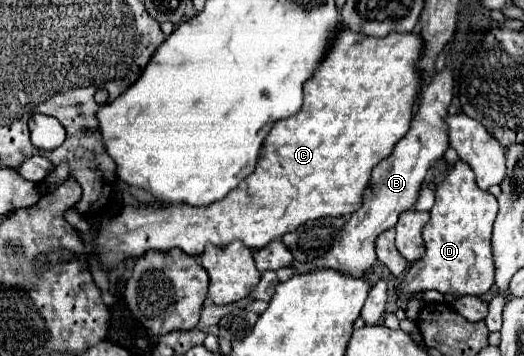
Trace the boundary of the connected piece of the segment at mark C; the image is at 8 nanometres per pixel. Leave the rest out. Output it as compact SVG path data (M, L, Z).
M338 28L336 34L332 36L328 48L326 48L326 56L320 60L318 68L314 70L314 74L304 82L304 106L298 114L290 116L290 118L284 118L284 120L278 120L274 124L274 128L270 130L270 134L266 136L264 140L264 146L260 150L260 158L258 158L258 164L256 164L256 172L252 172L250 176L244 178L244 182L240 182L224 200L220 202L214 202L210 206L188 206L188 204L178 204L178 206L152 206L152 208L124 208L114 220L108 220L102 224L100 228L100 234L96 238L96 254L100 256L102 260L102 266L114 266L118 260L122 258L128 258L128 256L142 256L146 250L170 250L170 248L180 248L184 250L186 254L202 254L206 244L214 244L214 246L226 246L230 244L232 240L242 240L248 248L262 248L266 246L268 242L288 234L288 232L294 232L298 226L302 226L304 222L308 220L318 220L318 218L324 218L324 216L348 216L352 212L356 212L360 206L362 206L362 200L364 200L364 190L368 188L370 184L370 174L372 174L372 168L390 156L394 144L408 132L408 120L412 120L412 106L414 102L418 100L420 96L420 86L422 86L422 72L420 72L420 60L424 56L424 40L420 34L414 34L414 32L406 32L406 34L400 34L400 32L390 32L388 36L384 38L374 38L374 36L366 36L362 33L352 32L348 28Z

